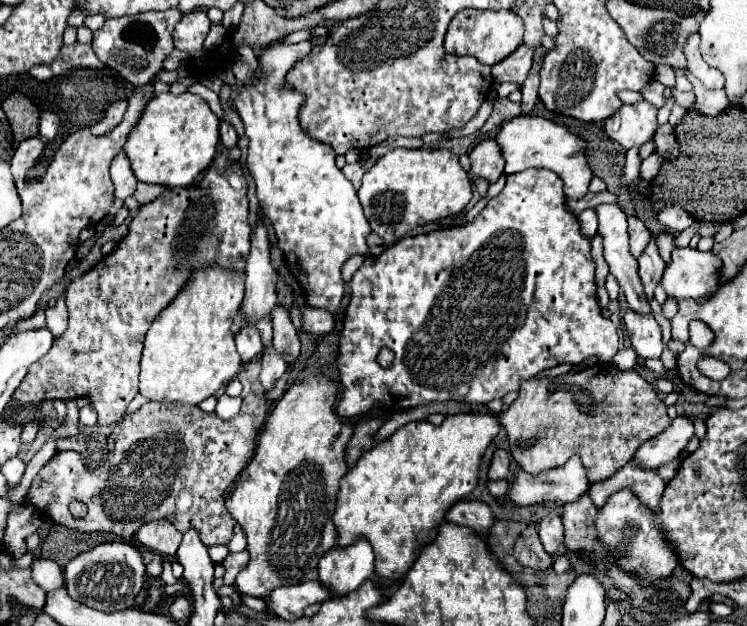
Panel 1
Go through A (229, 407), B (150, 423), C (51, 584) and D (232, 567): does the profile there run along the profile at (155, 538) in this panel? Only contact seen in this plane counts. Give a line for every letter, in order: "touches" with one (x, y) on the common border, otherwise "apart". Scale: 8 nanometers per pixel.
A: apart
B: touches (160, 519)
C: apart
D: apart

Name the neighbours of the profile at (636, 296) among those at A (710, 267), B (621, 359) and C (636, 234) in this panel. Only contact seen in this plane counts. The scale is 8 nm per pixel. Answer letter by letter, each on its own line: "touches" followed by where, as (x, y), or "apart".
A: apart
B: apart
C: touches (628, 239)

